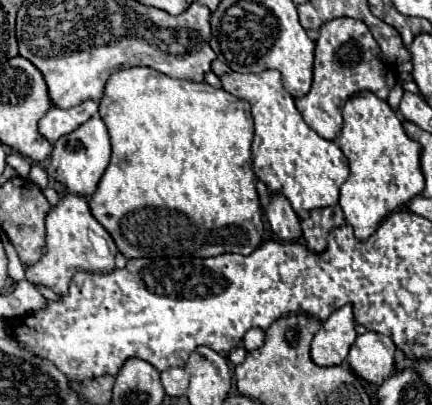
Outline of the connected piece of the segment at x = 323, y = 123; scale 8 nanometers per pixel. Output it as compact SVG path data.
M339 17L321 27L321 35L315 47L315 71L313 71L313 85L311 91L297 99L295 105L303 115L305 123L323 139L335 141L341 133L343 117L341 109L345 101L361 91L371 91L379 99L387 99L393 87L393 75L387 75L389 65L385 63L381 49L377 47L371 31L359 19Z

